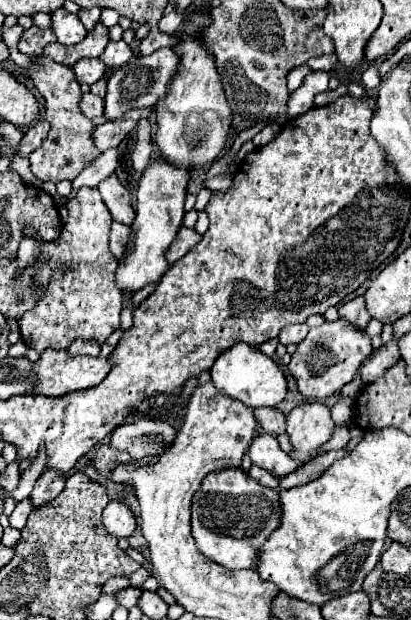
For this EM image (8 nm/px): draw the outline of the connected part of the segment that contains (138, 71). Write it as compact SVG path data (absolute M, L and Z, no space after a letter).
M163 47L147 57L135 57L131 61L127 61L123 67L115 69L113 75L109 77L107 81L107 95L105 95L105 111L103 115L109 119L109 121L115 121L119 119L123 113L131 111L131 109L143 109L143 107L153 107L155 101L159 97L163 97L163 93L167 91L167 85L169 85L169 77L175 75L177 71L177 55L169 49L169 47Z

